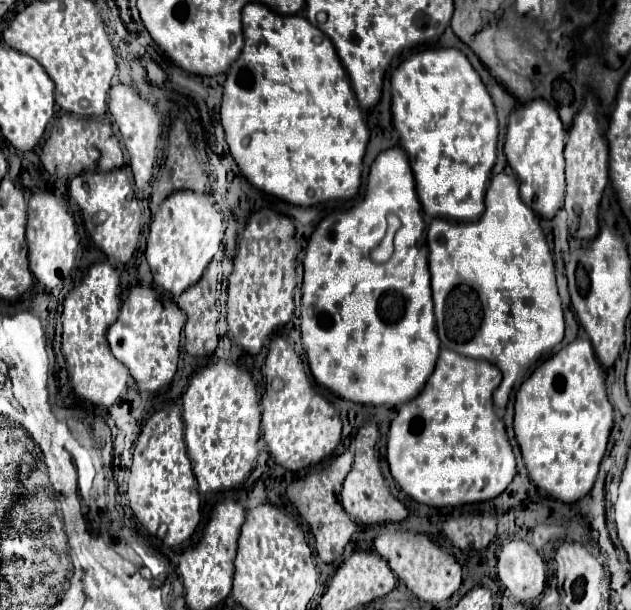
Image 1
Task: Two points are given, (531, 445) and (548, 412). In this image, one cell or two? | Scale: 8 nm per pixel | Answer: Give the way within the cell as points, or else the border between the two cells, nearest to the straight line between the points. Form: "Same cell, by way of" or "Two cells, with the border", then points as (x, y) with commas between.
Same cell, by way of (529, 431), (535, 412)

